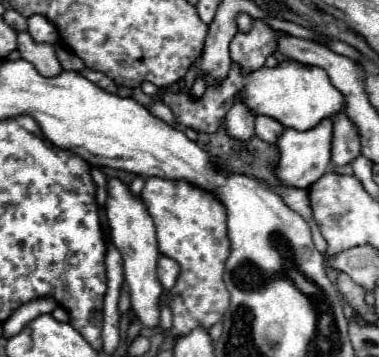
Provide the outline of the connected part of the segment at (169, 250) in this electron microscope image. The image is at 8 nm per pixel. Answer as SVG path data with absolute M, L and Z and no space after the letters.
M146 178L144 194L140 194L140 198L154 220L160 252L172 260L178 260L182 268L178 284L170 290L170 308L174 314L172 334L186 336L194 328L210 330L222 320L230 304L230 292L222 280L224 262L230 254L230 242L226 236L226 210L222 204L218 204L218 200L214 200L214 194L202 192L200 188L194 188L182 180Z

